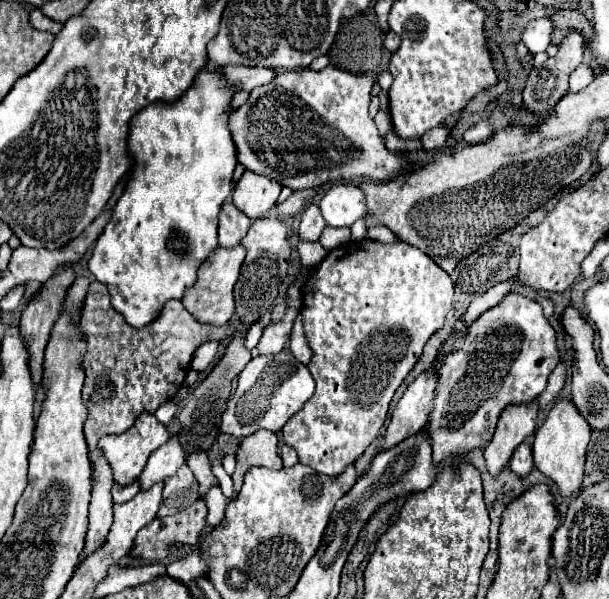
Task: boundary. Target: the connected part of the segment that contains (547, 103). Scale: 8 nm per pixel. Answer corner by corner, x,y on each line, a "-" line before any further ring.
571,30
559,44
559,52
541,68
531,68
523,90
523,104
531,112
553,110
567,94
569,74
583,60
583,34

